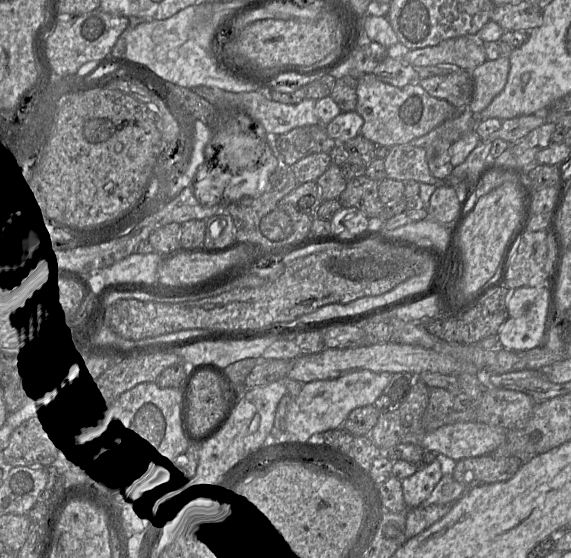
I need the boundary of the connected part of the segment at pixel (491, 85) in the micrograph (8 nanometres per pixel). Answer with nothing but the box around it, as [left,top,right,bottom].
[467,56,509,114]

